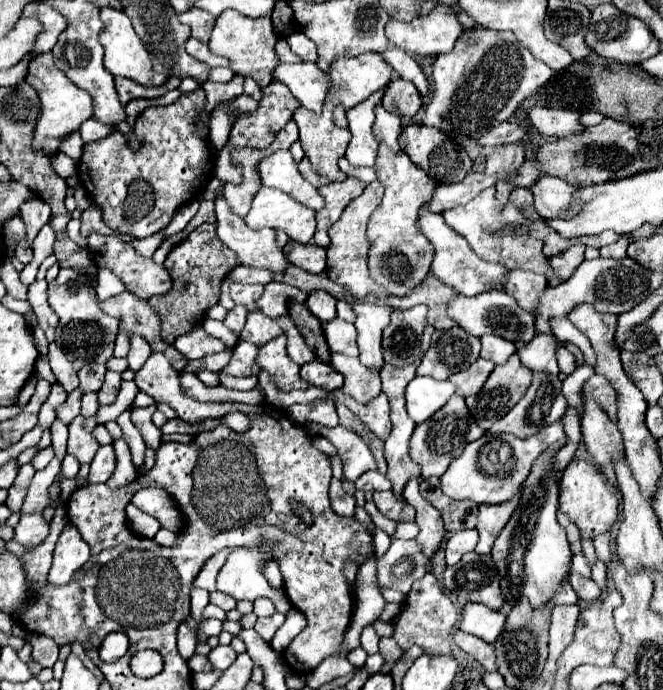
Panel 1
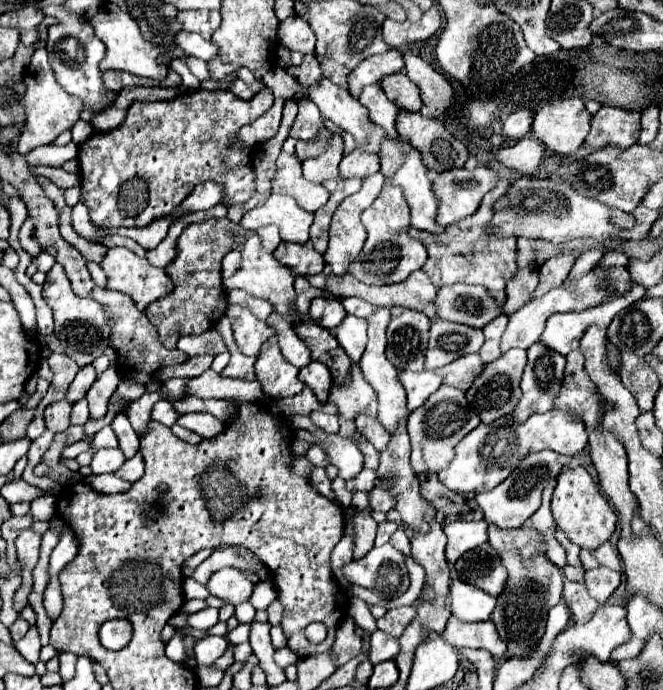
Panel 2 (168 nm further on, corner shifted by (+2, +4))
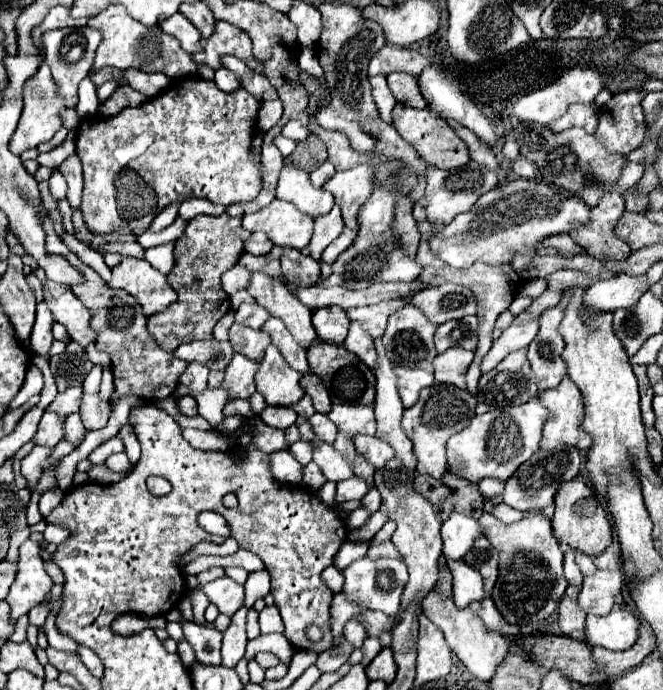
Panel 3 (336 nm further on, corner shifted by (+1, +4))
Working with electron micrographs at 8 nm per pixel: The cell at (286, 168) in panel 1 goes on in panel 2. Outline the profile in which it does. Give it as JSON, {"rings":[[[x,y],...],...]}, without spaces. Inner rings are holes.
{"rings":[[[281,153],[277,159],[273,191],[295,197],[299,207],[311,213],[315,213],[329,199],[329,191],[323,185],[315,185],[303,177],[301,161],[295,155],[285,155],[285,153]]]}

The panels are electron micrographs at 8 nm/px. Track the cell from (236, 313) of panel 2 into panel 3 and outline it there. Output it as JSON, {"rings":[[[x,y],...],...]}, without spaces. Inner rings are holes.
{"rings":[[[234,323],[230,327],[230,345],[236,353],[252,361],[262,361],[262,355],[266,347],[270,345],[270,337],[260,329],[250,329],[250,327]]]}

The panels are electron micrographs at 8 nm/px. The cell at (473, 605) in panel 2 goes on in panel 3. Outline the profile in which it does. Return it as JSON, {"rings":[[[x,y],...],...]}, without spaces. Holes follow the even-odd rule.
{"rings":[[[450,559],[448,567],[454,575],[454,601],[458,607],[466,607],[472,601],[484,599],[486,593],[482,589],[482,575],[478,575],[478,571],[474,571],[462,559],[458,561]]]}

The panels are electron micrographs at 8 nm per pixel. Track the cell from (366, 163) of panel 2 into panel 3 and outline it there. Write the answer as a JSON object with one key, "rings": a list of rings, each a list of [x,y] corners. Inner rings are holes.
{"rings":[[[358,165],[348,171],[336,173],[332,179],[324,183],[324,189],[330,191],[336,203],[340,205],[346,227],[358,227],[356,213],[372,193],[372,175],[374,175],[372,167]]]}

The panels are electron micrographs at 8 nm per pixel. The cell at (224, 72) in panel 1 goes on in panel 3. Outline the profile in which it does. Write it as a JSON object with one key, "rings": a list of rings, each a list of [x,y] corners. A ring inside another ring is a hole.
{"rings":[[[110,5],[102,13],[90,17],[88,25],[96,27],[102,33],[102,43],[98,45],[98,51],[96,51],[94,69],[102,69],[102,67],[130,69],[132,67],[132,69],[140,69],[140,71],[148,71],[148,73],[158,71],[158,73],[168,75],[170,79],[196,73],[194,59],[186,51],[182,51],[180,43],[172,35],[162,33],[158,25],[146,27],[146,25],[138,23],[136,19],[132,19],[126,13],[126,9],[122,5]]]}

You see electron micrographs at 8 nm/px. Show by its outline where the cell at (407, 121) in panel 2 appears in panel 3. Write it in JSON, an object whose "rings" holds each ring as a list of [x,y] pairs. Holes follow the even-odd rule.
{"rings":[[[396,103],[392,111],[392,125],[400,131],[400,135],[418,151],[418,155],[438,169],[454,169],[462,167],[470,161],[466,143],[454,133],[454,129],[446,123],[446,119],[434,115],[430,109],[414,109],[404,103]]]}

